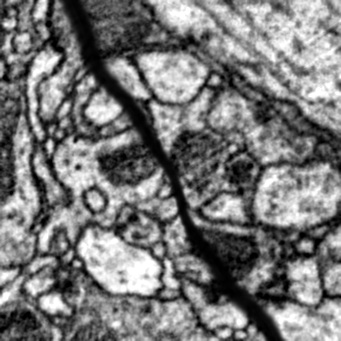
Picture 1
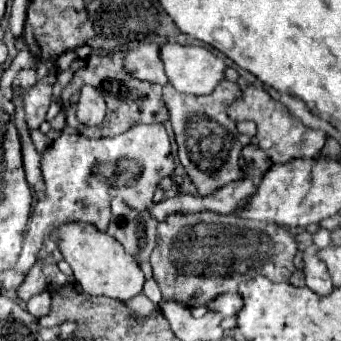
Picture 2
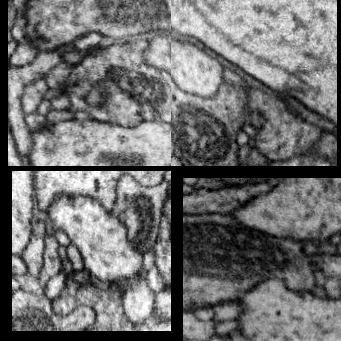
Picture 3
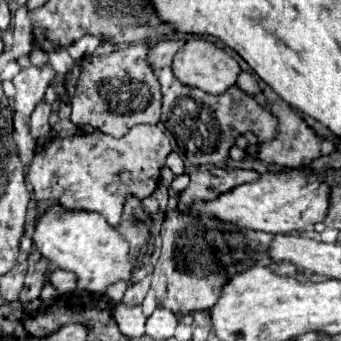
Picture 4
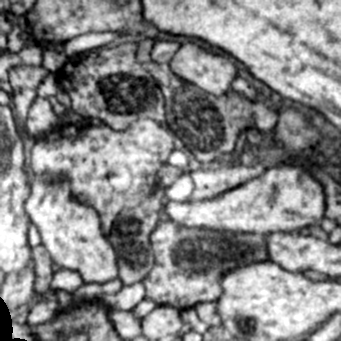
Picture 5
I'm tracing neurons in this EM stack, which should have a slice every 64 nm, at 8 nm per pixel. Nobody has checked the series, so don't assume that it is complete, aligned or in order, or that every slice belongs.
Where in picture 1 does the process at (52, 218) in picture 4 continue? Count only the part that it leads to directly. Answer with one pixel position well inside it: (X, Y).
(122, 269)

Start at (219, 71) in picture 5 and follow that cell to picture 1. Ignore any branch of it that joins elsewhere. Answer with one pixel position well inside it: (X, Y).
(175, 76)

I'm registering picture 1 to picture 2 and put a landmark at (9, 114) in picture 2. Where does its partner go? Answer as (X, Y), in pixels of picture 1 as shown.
(18, 109)

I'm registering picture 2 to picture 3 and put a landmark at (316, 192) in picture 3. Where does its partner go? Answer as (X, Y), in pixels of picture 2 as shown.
(299, 181)

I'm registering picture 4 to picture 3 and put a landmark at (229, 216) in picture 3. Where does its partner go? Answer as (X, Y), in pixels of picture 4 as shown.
(220, 209)

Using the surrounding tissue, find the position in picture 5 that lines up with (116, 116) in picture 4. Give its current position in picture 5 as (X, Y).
(118, 111)

